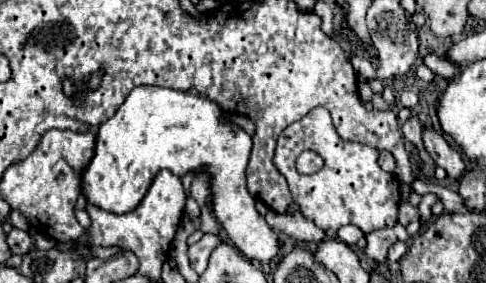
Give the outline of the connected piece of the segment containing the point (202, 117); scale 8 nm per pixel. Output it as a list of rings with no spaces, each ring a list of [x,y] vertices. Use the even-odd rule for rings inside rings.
[[[156,85],[134,87],[132,93],[126,97],[126,101],[118,107],[114,117],[104,121],[100,125],[98,133],[96,133],[94,157],[90,159],[90,163],[84,167],[84,171],[80,175],[82,195],[86,197],[86,201],[90,205],[100,207],[102,211],[108,211],[108,213],[114,211],[116,215],[122,215],[122,213],[128,213],[128,211],[138,207],[138,203],[146,195],[154,175],[160,169],[168,169],[178,177],[184,177],[192,169],[202,169],[206,173],[214,175],[212,205],[214,205],[216,219],[226,229],[230,241],[248,259],[254,259],[254,261],[260,261],[260,263],[270,263],[276,257],[278,249],[280,249],[278,235],[266,223],[266,219],[254,209],[254,197],[246,189],[244,171],[246,171],[246,165],[248,165],[252,139],[242,129],[236,129],[236,125],[222,123],[220,117],[222,117],[222,109],[206,97],[176,91],[176,89],[164,89],[164,87],[156,87]]]

